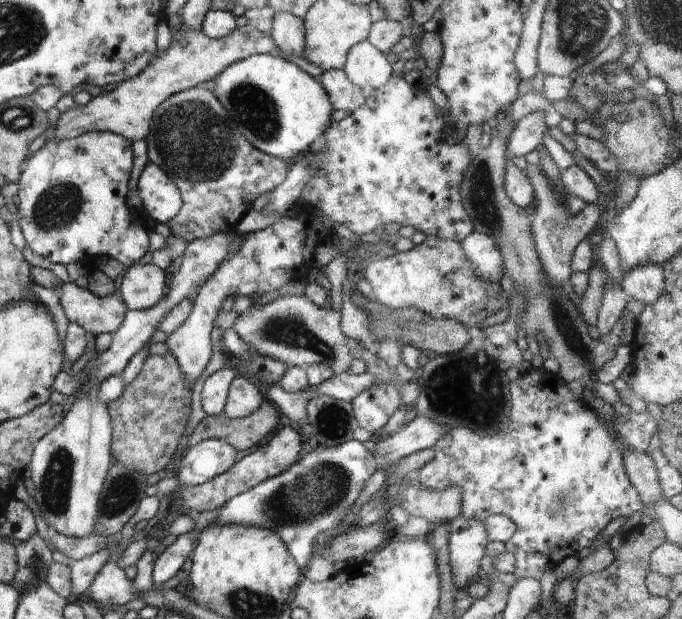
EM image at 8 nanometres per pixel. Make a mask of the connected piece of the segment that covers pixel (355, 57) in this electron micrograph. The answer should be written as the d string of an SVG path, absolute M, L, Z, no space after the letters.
M367 40L350 49L343 69L350 82L368 93L381 87L392 76L391 63L386 55Z

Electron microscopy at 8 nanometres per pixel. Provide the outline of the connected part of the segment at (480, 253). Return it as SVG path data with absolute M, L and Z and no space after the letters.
M474 229L460 244L465 255L475 266L477 275L500 284L505 268L496 241L493 241L489 234Z

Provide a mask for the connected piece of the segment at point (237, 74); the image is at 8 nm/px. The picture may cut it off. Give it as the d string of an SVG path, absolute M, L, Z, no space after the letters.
M255 54L228 66L216 78L214 94L220 100L223 114L258 150L289 164L310 151L316 138L320 138L332 123L333 108L328 93L320 81L298 65L272 54Z

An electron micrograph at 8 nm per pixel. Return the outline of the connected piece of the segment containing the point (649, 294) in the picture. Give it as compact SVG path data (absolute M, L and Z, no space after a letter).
M640 263L624 274L620 285L629 298L636 298L644 304L652 304L663 293L665 274L658 263Z

